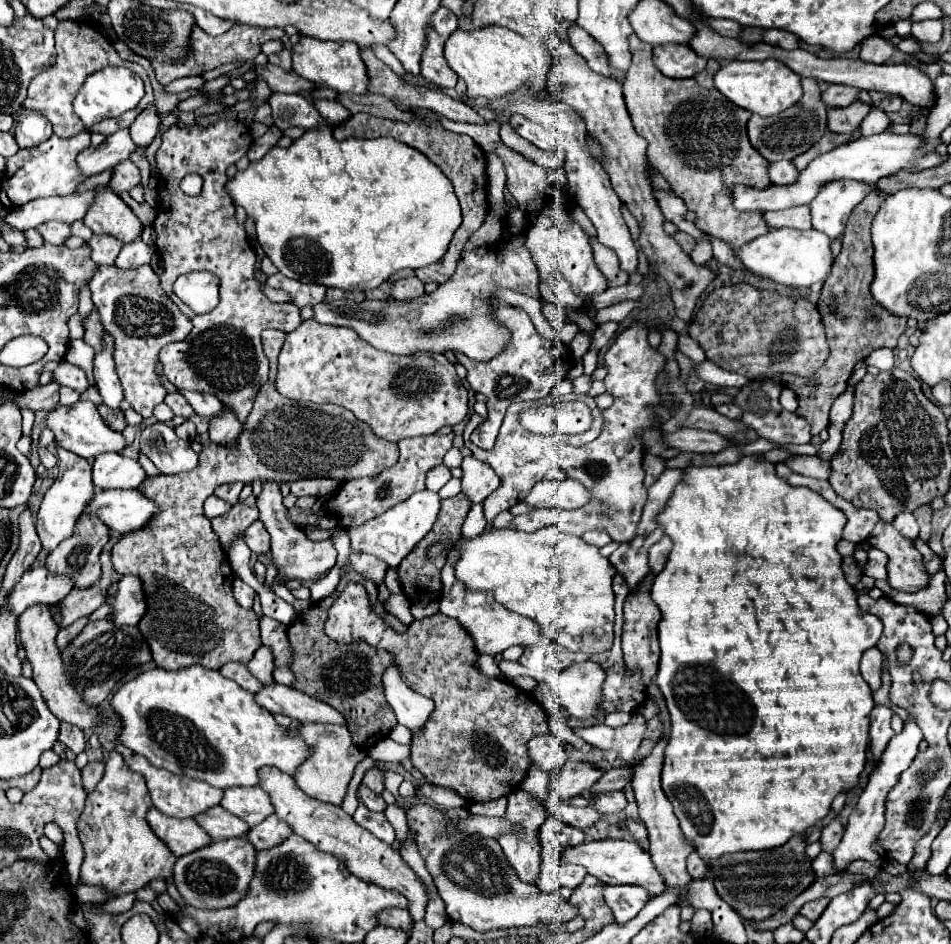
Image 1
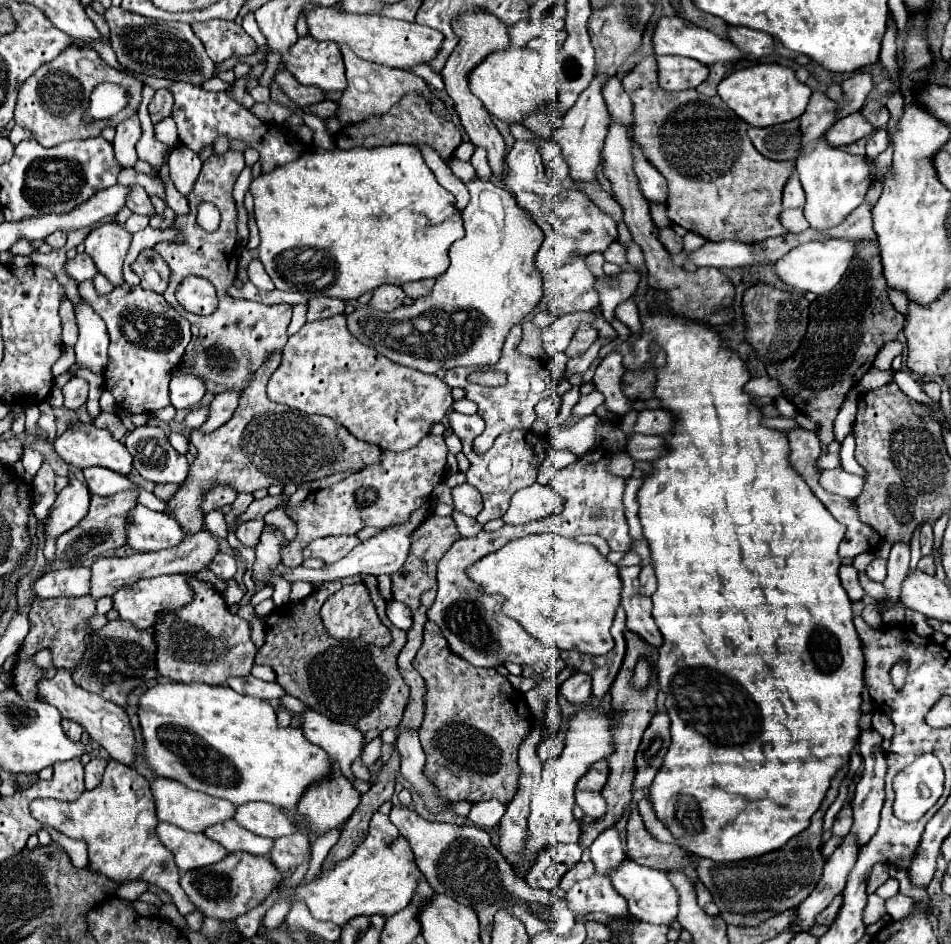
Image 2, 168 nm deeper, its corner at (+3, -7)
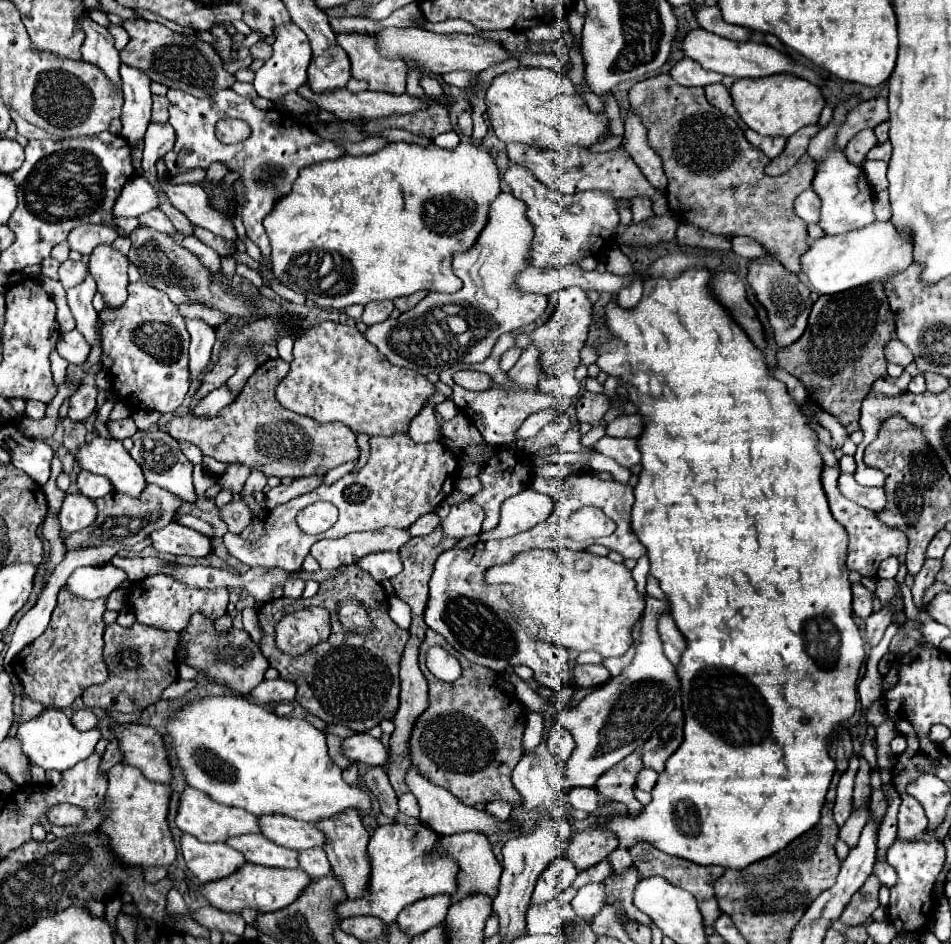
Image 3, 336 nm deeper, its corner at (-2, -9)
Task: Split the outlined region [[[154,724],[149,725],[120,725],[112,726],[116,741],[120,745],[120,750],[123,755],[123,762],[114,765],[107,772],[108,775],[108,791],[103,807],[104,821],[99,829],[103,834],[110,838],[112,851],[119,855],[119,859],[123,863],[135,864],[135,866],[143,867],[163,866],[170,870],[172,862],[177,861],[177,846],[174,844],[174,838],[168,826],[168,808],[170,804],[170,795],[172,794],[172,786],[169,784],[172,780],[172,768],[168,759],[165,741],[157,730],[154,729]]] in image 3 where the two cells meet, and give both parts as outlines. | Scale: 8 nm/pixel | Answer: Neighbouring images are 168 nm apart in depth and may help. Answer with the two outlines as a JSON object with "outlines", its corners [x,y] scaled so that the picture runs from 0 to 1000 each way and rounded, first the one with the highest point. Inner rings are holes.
{"outlines":[[[[160,766],[118,769],[128,796],[129,809],[147,815],[156,826],[179,829],[182,818],[172,790],[174,785],[162,771]]],[[[135,809],[120,810],[113,818],[114,838],[108,855],[109,870],[104,878],[116,888],[118,901],[125,906],[129,914],[150,918],[171,917],[179,922],[186,912],[186,896],[177,875],[177,856],[181,833],[156,826],[147,815]]]]}

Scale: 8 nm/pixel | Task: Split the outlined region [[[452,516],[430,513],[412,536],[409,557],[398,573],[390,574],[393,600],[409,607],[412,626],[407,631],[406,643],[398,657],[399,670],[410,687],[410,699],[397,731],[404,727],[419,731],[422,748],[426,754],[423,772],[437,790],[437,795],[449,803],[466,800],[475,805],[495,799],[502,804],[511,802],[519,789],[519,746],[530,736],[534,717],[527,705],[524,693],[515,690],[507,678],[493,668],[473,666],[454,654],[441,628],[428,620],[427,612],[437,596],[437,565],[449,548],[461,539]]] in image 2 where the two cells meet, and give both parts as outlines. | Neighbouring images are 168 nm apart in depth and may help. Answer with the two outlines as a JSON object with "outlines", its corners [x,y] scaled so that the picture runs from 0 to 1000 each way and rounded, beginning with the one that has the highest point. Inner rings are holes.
{"outlines":[[[[452,543],[449,550],[445,552],[442,559],[436,561],[433,568],[432,581],[430,590],[419,607],[410,608],[412,617],[413,636],[424,639],[430,643],[433,651],[433,663],[428,668],[427,681],[419,696],[420,710],[423,712],[428,726],[431,728],[431,740],[428,746],[427,753],[422,766],[420,766],[417,774],[422,774],[425,770],[435,771],[440,773],[446,760],[446,720],[438,712],[438,709],[433,704],[434,698],[443,683],[446,680],[446,664],[450,659],[449,648],[460,631],[460,599],[469,588],[472,581],[478,574],[485,571],[485,566],[475,547],[460,547],[460,544]]],[[[454,657],[446,664],[446,680],[438,690],[433,704],[446,720],[446,760],[440,772],[448,799],[445,818],[460,837],[460,842],[472,851],[490,847],[499,853],[521,846],[528,852],[537,850],[546,836],[546,790],[557,780],[562,760],[551,734],[542,731],[533,718],[518,708],[497,706],[477,693],[464,665]]]]}

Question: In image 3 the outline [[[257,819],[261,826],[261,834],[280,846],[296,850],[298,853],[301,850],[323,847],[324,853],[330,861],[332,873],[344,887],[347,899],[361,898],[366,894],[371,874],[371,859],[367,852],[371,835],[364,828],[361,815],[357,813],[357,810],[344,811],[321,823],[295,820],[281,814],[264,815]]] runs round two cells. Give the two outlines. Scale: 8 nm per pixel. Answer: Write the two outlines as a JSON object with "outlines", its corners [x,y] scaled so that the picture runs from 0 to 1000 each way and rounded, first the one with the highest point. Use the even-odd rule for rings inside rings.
{"outlines":[[[[372,857],[362,859],[348,868],[338,870],[338,872],[331,872],[331,875],[339,879],[343,886],[340,896],[341,904],[347,912],[349,925],[362,940],[365,952],[382,950],[388,939],[390,910],[386,897],[388,897],[390,885],[381,872],[380,863]]],[[[295,862],[278,863],[270,868],[279,888],[313,904],[317,900],[335,899],[343,892],[341,881],[331,872],[310,869]]]]}

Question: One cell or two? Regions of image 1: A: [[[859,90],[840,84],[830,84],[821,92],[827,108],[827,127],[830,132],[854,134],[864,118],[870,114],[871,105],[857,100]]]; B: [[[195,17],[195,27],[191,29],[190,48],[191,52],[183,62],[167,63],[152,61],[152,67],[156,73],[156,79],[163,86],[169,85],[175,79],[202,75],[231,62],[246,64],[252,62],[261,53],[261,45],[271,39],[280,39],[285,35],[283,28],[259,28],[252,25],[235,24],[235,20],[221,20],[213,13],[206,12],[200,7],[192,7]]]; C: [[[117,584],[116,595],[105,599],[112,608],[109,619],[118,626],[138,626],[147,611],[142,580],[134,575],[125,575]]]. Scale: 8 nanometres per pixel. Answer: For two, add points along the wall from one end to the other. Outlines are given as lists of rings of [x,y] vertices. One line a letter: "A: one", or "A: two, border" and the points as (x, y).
A: two, border (856, 100), (846, 106), (827, 108)
B: two, border (235, 24), (216, 36), (211, 36), (197, 24), (195, 25)
C: one

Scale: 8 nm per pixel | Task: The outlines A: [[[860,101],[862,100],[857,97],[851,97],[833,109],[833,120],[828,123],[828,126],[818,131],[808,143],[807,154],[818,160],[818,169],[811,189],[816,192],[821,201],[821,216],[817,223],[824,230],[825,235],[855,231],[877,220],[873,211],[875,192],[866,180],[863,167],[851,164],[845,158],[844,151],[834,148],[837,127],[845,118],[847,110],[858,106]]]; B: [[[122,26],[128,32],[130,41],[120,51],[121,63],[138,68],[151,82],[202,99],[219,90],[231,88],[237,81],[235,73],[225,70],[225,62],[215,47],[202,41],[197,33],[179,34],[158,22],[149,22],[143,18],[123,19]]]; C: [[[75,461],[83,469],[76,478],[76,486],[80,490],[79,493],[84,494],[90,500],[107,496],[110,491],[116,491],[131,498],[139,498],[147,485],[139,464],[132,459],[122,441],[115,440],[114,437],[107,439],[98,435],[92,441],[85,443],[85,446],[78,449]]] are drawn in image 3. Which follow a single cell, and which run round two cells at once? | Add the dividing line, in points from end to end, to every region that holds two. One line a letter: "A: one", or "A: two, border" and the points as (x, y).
A: one
B: one
C: two, border (83, 470), (86, 469), (103, 475), (111, 483), (113, 490)

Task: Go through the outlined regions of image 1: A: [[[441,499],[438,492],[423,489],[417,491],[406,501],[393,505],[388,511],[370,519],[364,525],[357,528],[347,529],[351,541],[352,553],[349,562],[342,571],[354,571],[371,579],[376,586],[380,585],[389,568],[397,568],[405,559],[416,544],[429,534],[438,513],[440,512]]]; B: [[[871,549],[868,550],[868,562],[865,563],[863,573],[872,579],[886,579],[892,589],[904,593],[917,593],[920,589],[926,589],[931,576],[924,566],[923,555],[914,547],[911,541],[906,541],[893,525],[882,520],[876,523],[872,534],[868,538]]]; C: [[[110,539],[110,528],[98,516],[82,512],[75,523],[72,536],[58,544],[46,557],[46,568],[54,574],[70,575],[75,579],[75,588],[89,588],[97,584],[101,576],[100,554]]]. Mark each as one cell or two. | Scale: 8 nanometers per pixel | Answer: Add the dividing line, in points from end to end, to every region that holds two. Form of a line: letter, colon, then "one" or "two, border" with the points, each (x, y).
A: two, border (352, 550), (377, 556), (388, 568)
B: two, border (871, 547), (879, 548), (888, 558), (886, 563), (887, 577)
C: one

